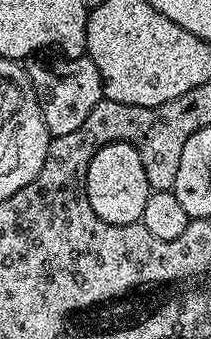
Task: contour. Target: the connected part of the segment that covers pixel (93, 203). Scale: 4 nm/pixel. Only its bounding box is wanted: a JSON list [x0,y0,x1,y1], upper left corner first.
[87,143,152,227]

